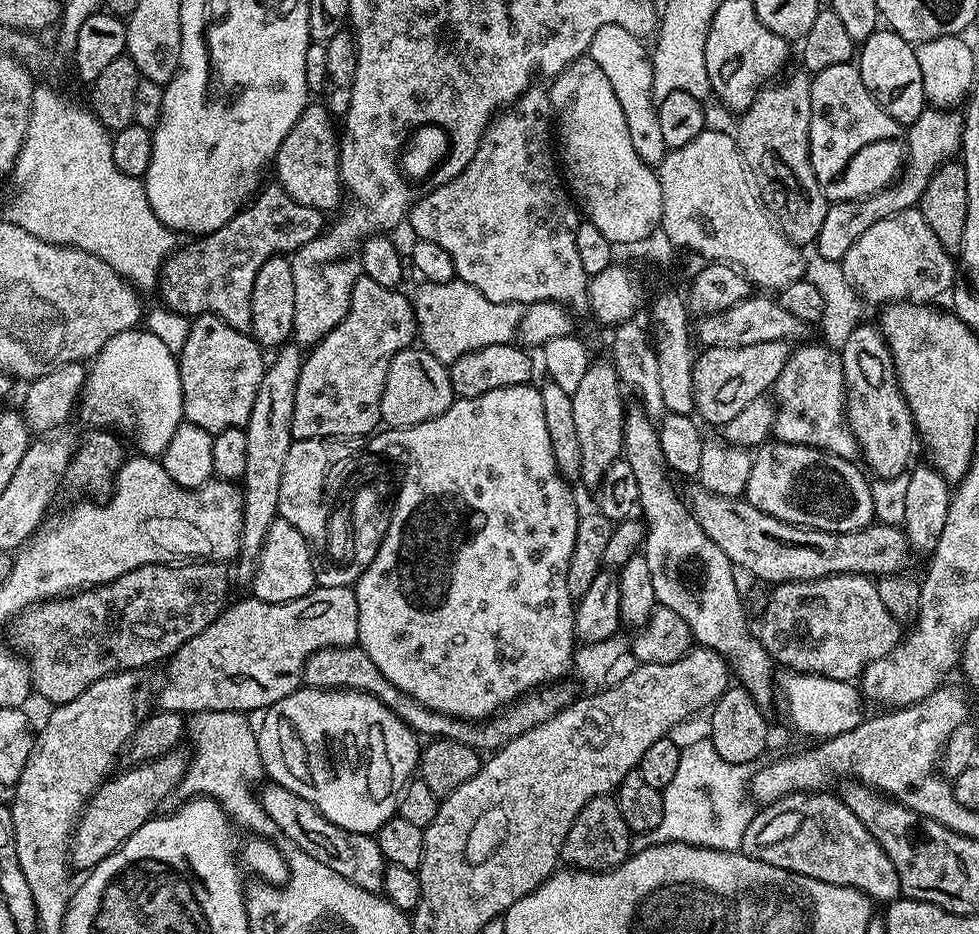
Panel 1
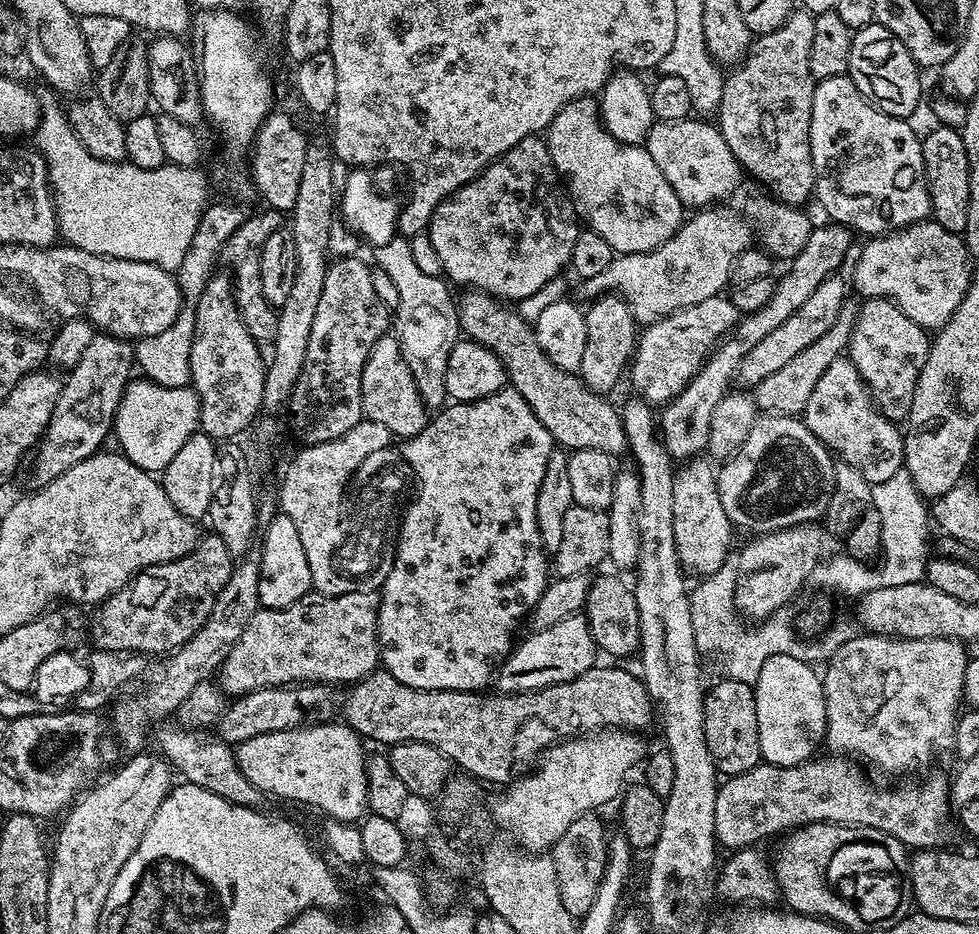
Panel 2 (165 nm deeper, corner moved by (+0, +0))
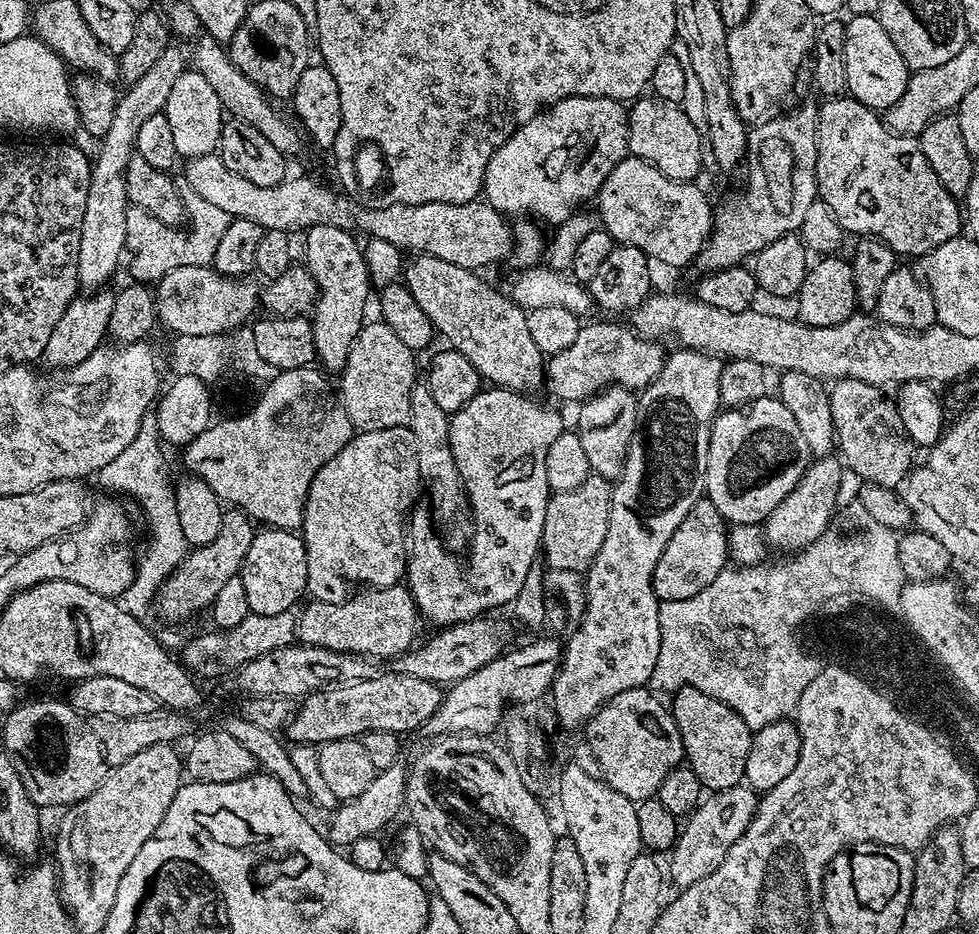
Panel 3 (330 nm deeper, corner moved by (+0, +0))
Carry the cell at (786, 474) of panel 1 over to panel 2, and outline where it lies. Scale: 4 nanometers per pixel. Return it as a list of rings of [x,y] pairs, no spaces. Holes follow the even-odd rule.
[[[761,415],[746,434],[746,442],[721,464],[724,465],[716,472],[718,498],[722,498],[722,510],[737,529],[749,528],[752,534],[777,532],[779,528],[823,521],[828,513],[834,490],[834,457],[795,415]]]

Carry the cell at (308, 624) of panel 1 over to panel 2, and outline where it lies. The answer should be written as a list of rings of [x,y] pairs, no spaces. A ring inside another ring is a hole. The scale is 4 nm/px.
[[[311,591],[285,608],[260,608],[242,638],[220,665],[218,683],[225,697],[294,684],[351,685],[377,671],[380,664],[378,610],[380,593],[351,592],[323,596]]]

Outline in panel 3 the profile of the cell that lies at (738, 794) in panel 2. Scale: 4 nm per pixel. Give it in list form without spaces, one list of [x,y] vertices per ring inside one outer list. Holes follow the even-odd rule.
[[[747,786],[721,788],[705,795],[679,829],[676,843],[672,845],[667,857],[667,879],[669,876],[677,884],[677,889],[683,890],[706,878],[706,874],[714,874],[714,870],[718,870],[726,858],[728,848],[734,846],[734,842],[738,842],[738,838],[742,838],[750,826],[757,807],[757,793]]]

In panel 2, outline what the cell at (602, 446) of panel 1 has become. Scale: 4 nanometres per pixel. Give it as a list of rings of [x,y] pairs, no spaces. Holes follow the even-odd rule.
[[[607,294],[595,297],[587,305],[584,317],[586,318],[586,351],[582,353],[582,366],[579,370],[579,377],[584,381],[589,390],[599,394],[608,394],[608,391],[620,380],[620,375],[625,375],[630,361],[636,350],[638,339],[638,323],[630,306],[623,297],[615,294]]]

